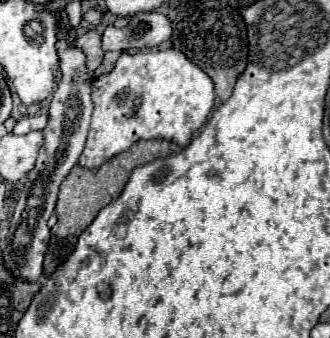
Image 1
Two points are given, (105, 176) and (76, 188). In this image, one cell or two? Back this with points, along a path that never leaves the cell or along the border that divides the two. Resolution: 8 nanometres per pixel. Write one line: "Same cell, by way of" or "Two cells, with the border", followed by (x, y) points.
Same cell, by way of (91, 186)

